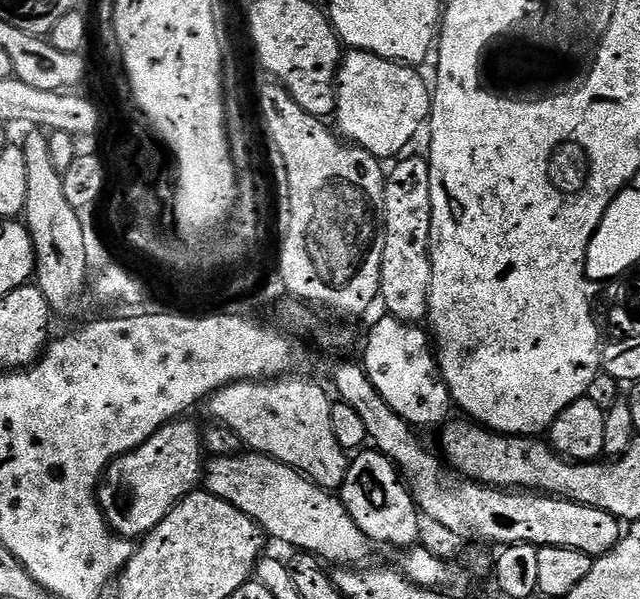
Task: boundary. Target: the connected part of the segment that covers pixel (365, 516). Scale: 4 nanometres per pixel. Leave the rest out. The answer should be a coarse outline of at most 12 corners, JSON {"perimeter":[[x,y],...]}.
{"perimeter":[[382,451],[352,456],[339,498],[370,544],[409,549],[423,519]]}

